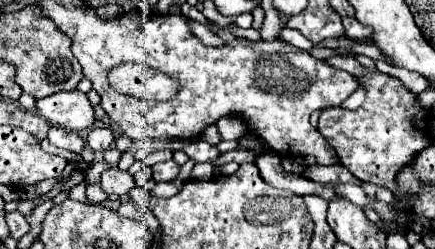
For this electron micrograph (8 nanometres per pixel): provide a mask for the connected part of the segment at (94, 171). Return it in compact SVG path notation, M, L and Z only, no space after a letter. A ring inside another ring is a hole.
M105 161L87 165L87 167L83 169L83 173L85 173L85 183L87 183L87 185L91 185L91 183L99 183L99 175L101 175L107 167L109 167L109 165L107 165Z

